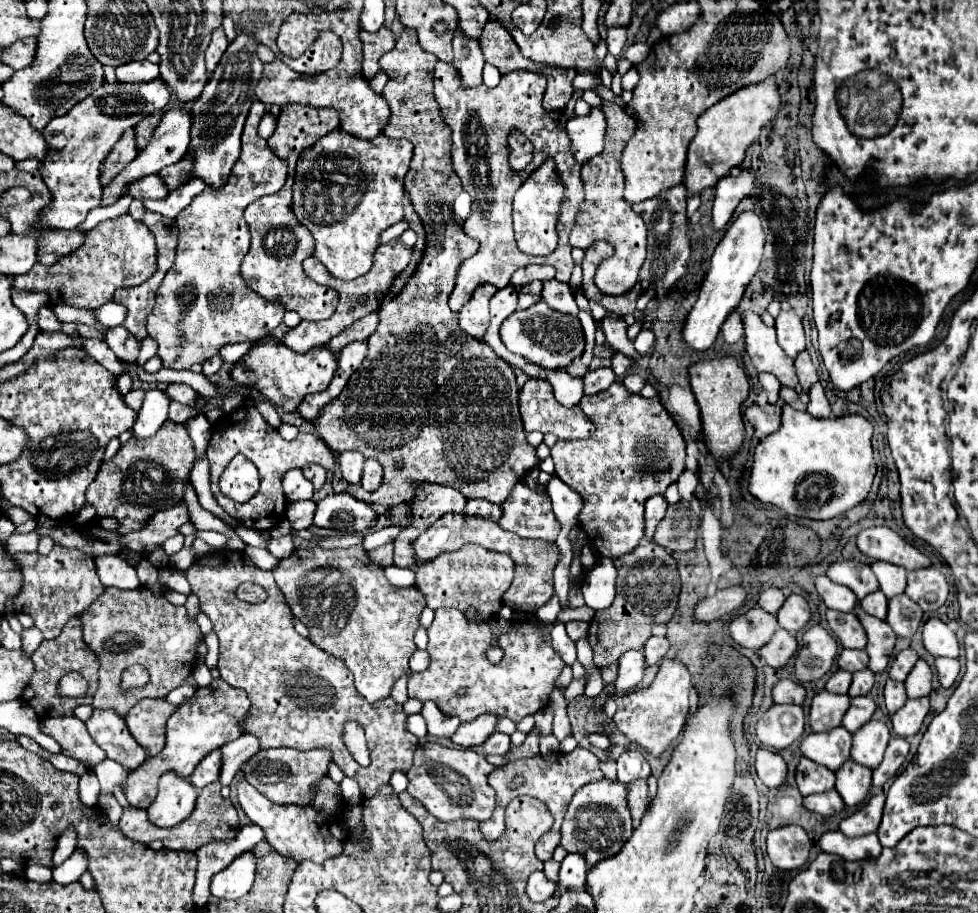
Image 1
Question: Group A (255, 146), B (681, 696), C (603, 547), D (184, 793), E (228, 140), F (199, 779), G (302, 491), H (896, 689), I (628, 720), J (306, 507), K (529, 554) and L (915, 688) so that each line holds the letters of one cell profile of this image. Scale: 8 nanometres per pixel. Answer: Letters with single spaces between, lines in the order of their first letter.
A
B I
C
D
E
F
G
H
J
K
L

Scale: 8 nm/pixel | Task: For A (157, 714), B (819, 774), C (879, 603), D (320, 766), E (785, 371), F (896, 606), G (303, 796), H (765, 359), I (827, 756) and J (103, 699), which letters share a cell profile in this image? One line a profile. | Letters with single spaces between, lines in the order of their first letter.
A
B
C
D G
E H
F
I
J

